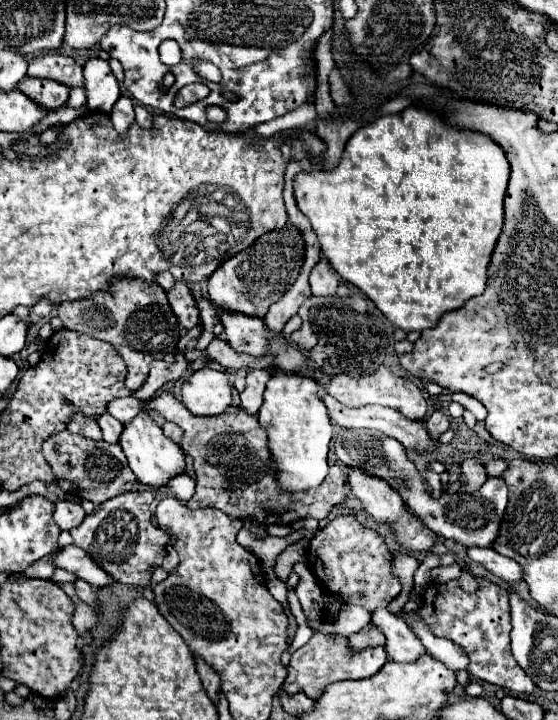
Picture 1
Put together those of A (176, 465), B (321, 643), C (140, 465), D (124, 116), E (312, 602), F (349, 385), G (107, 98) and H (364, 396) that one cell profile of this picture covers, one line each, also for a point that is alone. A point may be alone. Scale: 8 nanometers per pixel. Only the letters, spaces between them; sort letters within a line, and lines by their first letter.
A C
B
D
E
F H
G

